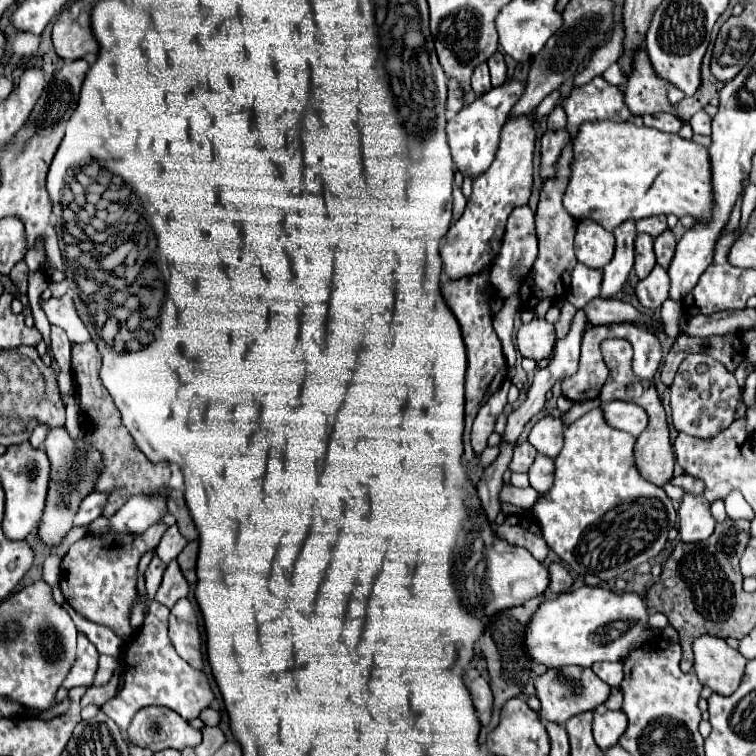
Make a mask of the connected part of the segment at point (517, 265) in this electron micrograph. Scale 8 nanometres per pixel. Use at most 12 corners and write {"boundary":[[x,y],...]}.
{"boundary":[[511,211],[491,283],[519,291],[537,259],[535,211]]}

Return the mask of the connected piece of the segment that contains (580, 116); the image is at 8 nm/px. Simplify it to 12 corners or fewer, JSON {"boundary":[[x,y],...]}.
{"boundary":[[603,77],[575,87],[561,105],[567,131],[585,121],[631,117],[621,87]]}

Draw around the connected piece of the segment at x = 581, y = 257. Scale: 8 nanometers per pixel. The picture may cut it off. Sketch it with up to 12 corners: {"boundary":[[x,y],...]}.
{"boundary":[[591,219],[579,221],[575,255],[591,269],[603,269],[615,239]]}

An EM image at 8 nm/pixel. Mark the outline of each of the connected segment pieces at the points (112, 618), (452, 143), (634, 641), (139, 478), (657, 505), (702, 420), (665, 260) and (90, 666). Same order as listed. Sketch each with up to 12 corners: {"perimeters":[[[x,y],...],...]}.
{"perimeters":[[[165,525],[79,539],[61,591],[85,619],[129,639],[137,563]],[[525,81],[465,105],[447,123],[457,169],[477,177],[493,163],[501,129]],[[639,593],[541,603],[525,643],[547,667],[621,661],[655,631]],[[93,341],[71,345],[87,443],[101,453],[103,515],[169,491],[169,463],[133,443],[99,379]],[[599,407],[531,513],[575,573],[657,557],[677,511]],[[689,355],[671,391],[677,431],[713,439],[741,387],[711,355]],[[669,229],[655,237],[657,263],[667,269],[675,253]],[[78,633],[75,663],[63,687],[93,685],[99,653]]]}

